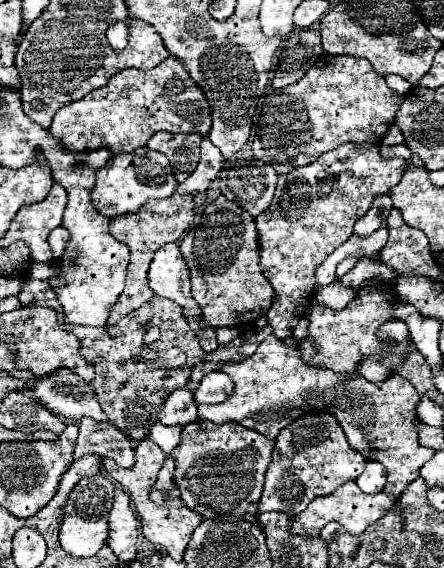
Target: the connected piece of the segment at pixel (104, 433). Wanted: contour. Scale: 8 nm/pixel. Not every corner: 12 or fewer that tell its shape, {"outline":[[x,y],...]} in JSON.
{"outline":[[82,418],[72,456],[100,454],[124,468],[134,442],[110,422]]}

